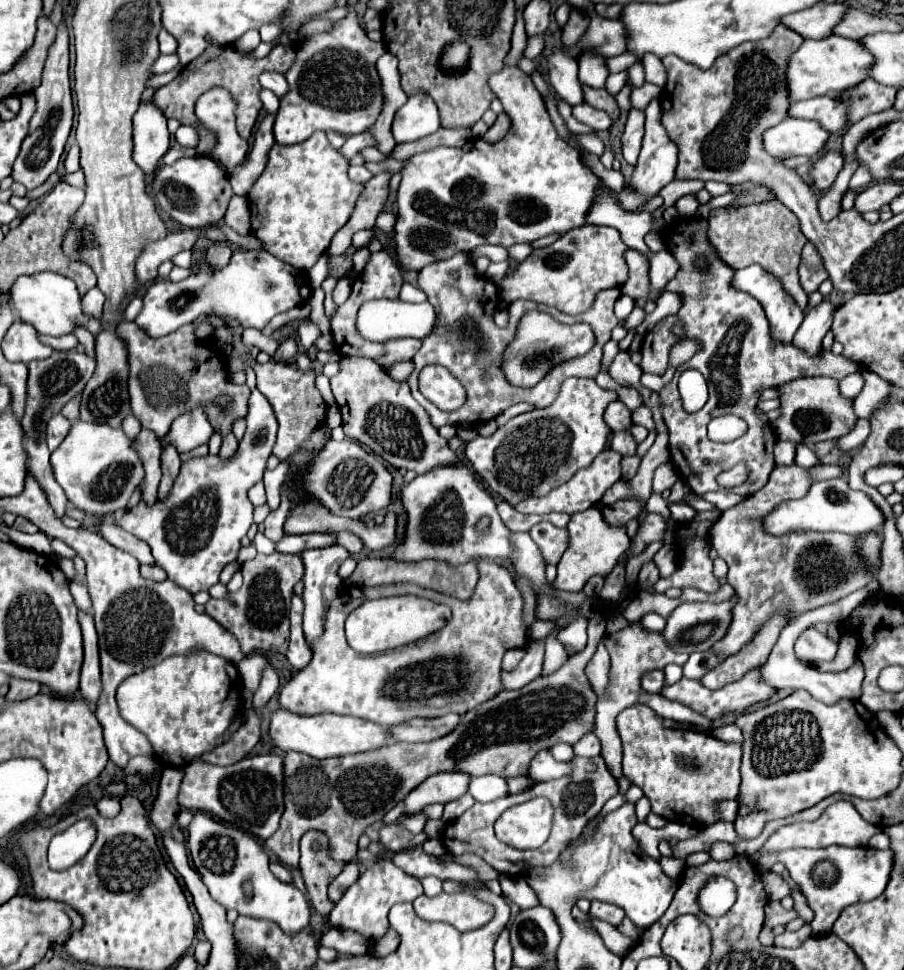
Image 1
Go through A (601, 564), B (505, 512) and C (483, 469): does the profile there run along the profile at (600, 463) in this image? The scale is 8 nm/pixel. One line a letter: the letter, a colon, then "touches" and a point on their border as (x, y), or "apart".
A: touches (583, 510)
B: touches (541, 514)
C: touches (564, 482)

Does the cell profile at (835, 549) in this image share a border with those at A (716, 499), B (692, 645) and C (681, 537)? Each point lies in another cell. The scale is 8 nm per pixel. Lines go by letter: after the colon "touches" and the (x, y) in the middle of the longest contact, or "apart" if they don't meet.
A: touches (735, 505)
B: touches (732, 619)
C: touches (710, 536)

